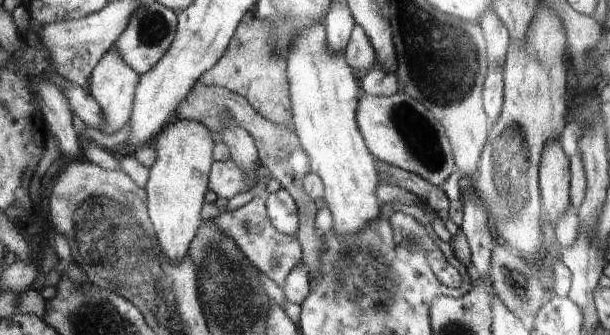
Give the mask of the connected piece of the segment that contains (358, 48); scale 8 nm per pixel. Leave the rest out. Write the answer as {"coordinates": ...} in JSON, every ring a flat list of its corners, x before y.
{"coordinates":[[356,25,352,30,349,42,344,48,344,57,349,66,358,70,361,76,378,66,375,48,362,26]]}

